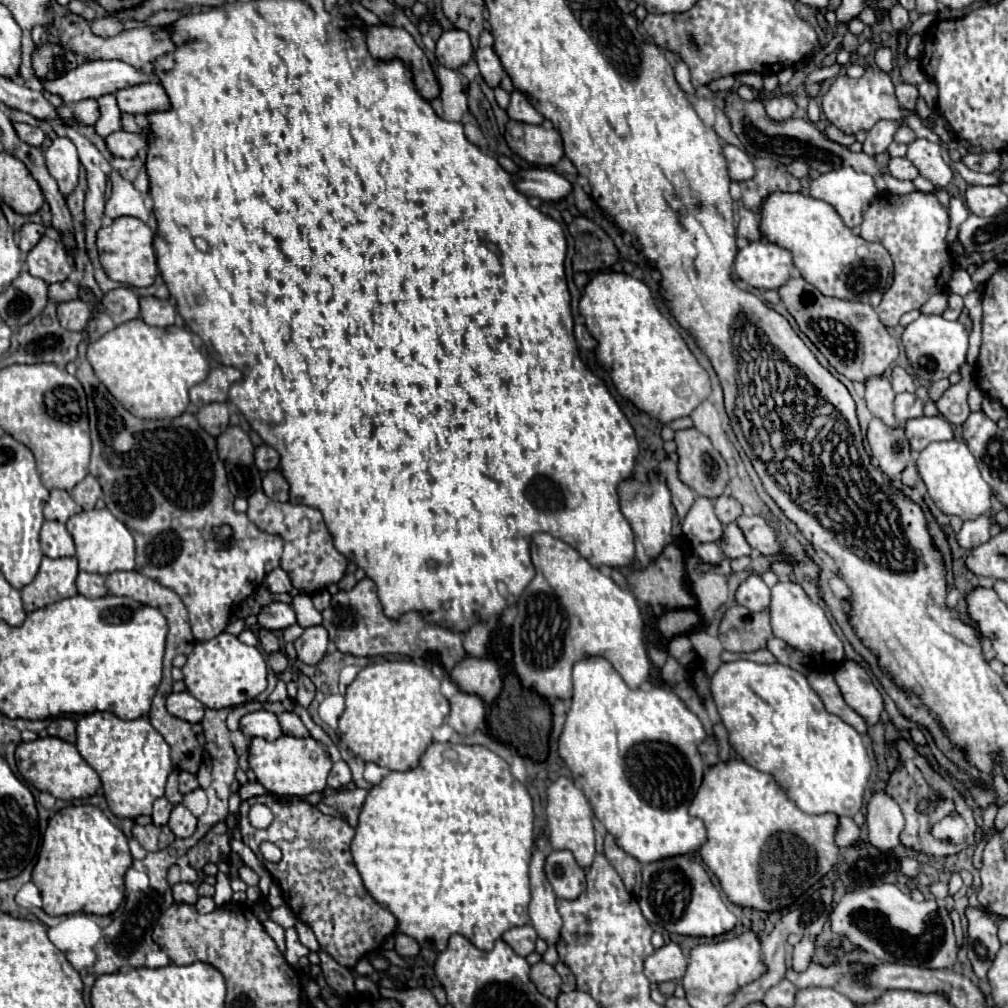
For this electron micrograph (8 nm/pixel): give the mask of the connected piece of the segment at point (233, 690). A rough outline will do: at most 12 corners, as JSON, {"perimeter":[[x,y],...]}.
{"perimeter":[[236,636],[198,642],[182,668],[206,708],[266,690],[268,666]]}

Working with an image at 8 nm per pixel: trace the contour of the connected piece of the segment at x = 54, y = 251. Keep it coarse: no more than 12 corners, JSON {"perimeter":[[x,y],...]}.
{"perimeter":[[46,234],[28,252],[28,272],[46,284],[74,268],[66,246]]}

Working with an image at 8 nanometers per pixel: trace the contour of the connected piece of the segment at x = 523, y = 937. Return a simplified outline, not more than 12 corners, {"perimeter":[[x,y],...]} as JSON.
{"perimeter":[[530,924],[510,928],[502,940],[518,954],[534,952],[536,932]]}

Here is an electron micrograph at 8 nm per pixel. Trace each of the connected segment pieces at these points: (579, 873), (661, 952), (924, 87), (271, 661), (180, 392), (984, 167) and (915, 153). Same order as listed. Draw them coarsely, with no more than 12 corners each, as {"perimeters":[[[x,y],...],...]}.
{"perimeters":[[[566,850],[546,856],[544,872],[562,900],[584,890],[586,874]],[[670,942],[650,954],[644,974],[650,982],[680,980],[686,958]],[[934,80],[918,86],[928,106],[936,106],[938,88]],[[270,652],[268,666],[276,674],[288,666],[284,652]],[[142,318],[86,360],[128,412],[180,416],[210,370],[186,328]],[[964,152],[960,158],[970,170],[994,172],[998,152]],[[918,138],[906,158],[936,188],[952,180],[938,144]]]}

